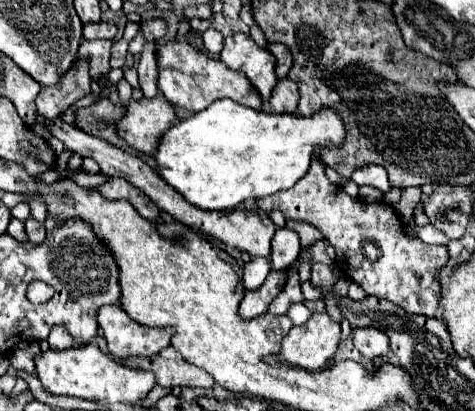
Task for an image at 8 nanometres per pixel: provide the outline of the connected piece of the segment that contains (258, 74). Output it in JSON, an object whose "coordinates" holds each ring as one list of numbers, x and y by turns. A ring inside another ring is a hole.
{"coordinates":[[234,34,224,40,220,60,228,68,246,74,246,78,258,90,262,102,270,100,272,88,276,86,278,78,274,74,276,58,266,48,260,48,246,34]]}

